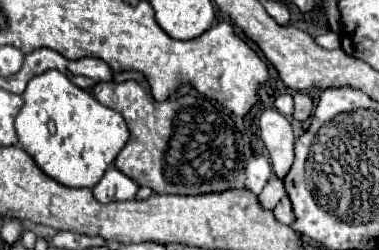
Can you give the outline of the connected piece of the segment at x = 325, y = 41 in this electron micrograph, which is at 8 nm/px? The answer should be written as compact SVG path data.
M328 31L324 35L316 35L314 41L316 41L316 45L320 45L324 49L338 49L340 47L340 35L332 33L332 31Z

